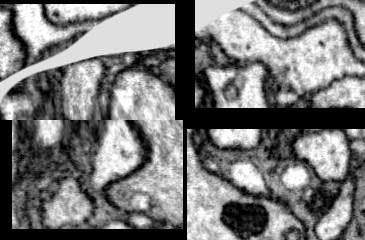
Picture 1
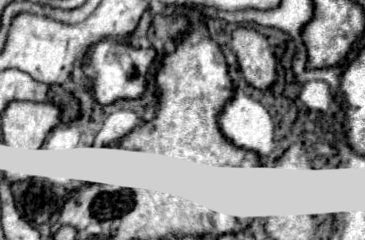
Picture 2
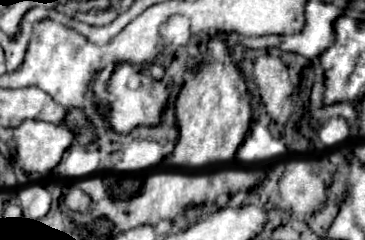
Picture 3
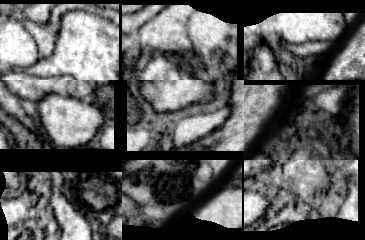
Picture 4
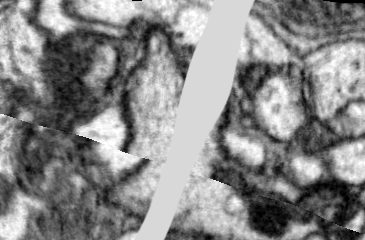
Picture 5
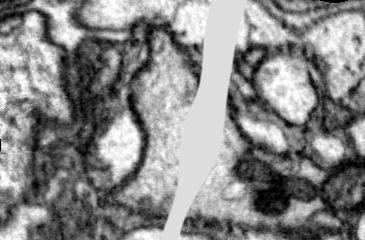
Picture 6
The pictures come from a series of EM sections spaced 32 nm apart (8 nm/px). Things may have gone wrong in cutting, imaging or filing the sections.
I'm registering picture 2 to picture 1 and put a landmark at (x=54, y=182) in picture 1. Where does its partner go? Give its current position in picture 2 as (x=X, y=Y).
(x=315, y=147)

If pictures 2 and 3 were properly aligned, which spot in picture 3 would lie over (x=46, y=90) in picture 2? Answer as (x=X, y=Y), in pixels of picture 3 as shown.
(x=66, y=113)

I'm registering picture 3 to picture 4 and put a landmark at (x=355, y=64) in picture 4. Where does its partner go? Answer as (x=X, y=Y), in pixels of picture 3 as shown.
(x=348, y=85)

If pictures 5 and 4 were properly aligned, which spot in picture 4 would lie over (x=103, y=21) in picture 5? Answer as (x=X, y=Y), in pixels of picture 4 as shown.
(x=309, y=37)

